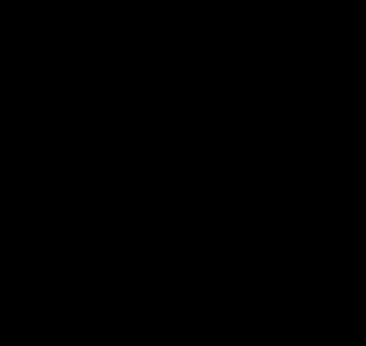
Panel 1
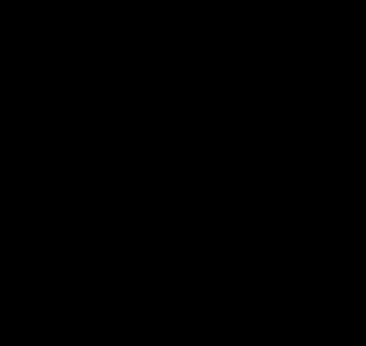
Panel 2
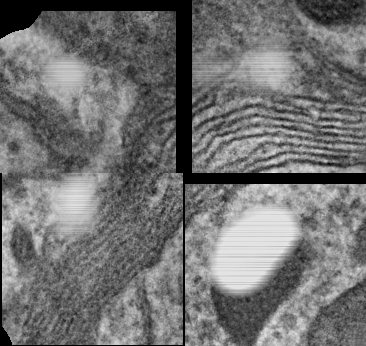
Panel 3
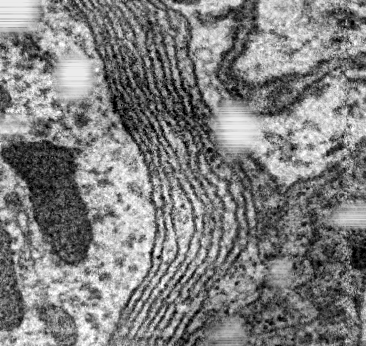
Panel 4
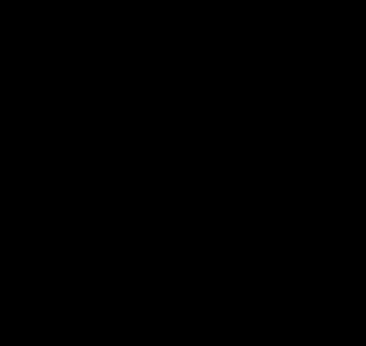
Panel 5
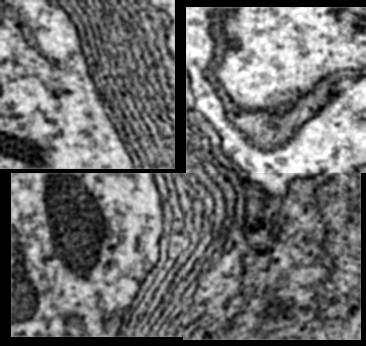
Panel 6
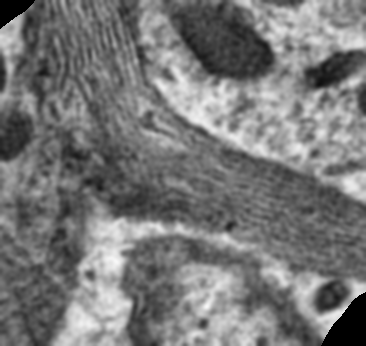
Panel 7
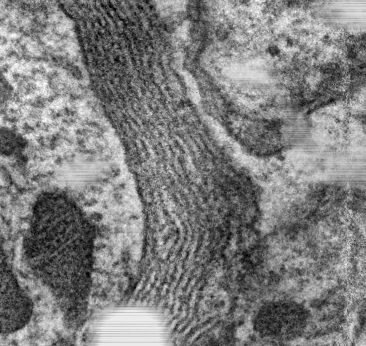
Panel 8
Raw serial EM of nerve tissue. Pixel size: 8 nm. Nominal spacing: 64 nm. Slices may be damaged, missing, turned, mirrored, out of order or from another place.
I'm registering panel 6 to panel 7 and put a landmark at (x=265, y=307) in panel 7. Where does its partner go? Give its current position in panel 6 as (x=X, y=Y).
(x=219, y=27)

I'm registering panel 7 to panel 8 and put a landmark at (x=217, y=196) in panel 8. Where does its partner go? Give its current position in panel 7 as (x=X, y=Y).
(x=143, y=180)

